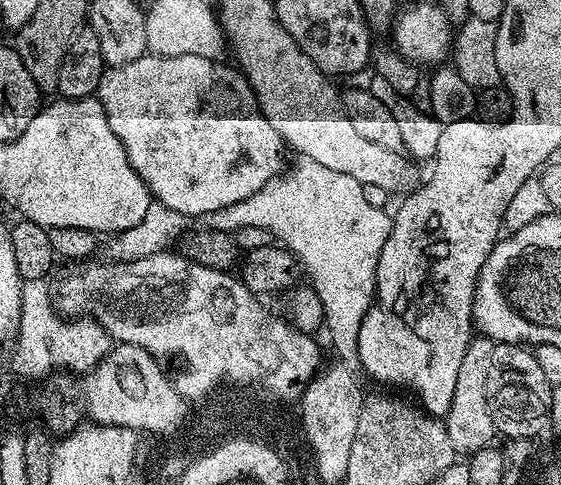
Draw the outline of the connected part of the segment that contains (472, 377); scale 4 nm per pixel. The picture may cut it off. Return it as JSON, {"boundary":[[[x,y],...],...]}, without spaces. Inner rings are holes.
{"boundary":[[[475,336],[464,351],[464,363],[460,363],[460,375],[456,375],[456,391],[452,391],[452,405],[444,418],[446,434],[452,439],[452,447],[459,454],[469,455],[487,448],[496,437],[494,420],[488,407],[488,363],[492,359],[495,342],[488,337]]]}

